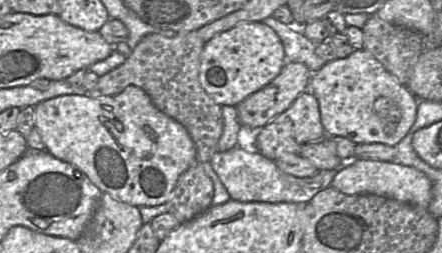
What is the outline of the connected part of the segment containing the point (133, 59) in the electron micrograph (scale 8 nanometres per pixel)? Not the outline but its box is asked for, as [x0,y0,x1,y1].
[89,30,224,162]

